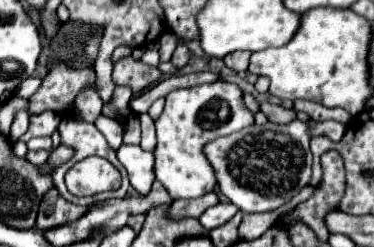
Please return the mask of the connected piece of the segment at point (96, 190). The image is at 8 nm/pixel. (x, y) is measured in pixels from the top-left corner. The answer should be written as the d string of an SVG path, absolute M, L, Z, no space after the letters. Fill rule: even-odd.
M84 158L68 170L66 186L76 196L94 196L116 190L120 186L120 172L104 158Z

